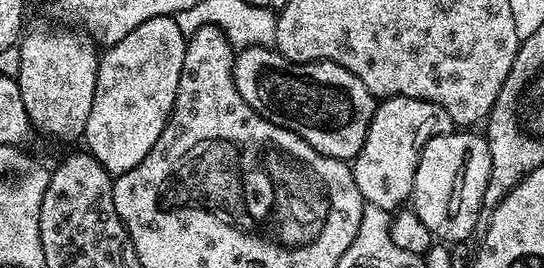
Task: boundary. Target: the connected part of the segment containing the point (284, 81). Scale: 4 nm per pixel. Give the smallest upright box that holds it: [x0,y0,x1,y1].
[232,48,378,162]

